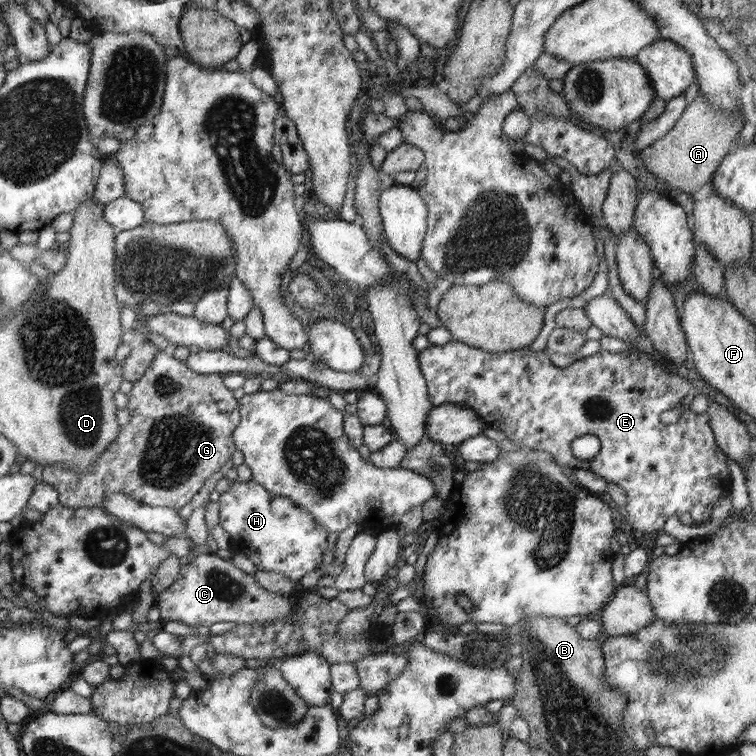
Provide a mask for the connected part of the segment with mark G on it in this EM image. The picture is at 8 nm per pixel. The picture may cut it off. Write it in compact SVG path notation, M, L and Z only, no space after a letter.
M158 349L150 368L144 373L142 378L139 378L134 383L134 388L126 396L129 402L126 410L130 411L132 419L126 425L122 425L117 439L101 454L101 457L98 458L96 463L92 463L84 472L71 472L67 466L62 466L61 464L51 464L43 470L42 480L56 488L59 494L60 505L65 505L68 508L98 507L104 502L106 495L123 492L131 496L134 500L139 500L142 504L147 504L151 507L166 507L179 510L192 500L192 496L200 490L200 486L204 484L204 480L210 478L212 474L216 474L230 460L230 454L236 450L237 445L234 444L233 432L236 430L236 426L239 425L238 422L241 422L241 414L238 414L238 400L232 396L232 389L224 385L223 378L220 375L196 372L185 361L176 359L174 355L166 354L164 350Z

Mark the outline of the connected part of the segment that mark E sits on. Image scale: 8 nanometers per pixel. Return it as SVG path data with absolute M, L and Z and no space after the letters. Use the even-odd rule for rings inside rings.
M452 338L451 341L444 345L429 345L427 348L419 353L419 363L421 371L425 375L425 379L428 381L428 389L430 398L433 402L433 406L454 404L466 408L470 408L476 412L477 417L483 420L485 426L494 427L504 434L508 440L516 443L518 446L526 447L527 449L538 449L549 452L554 460L557 460L558 464L563 467L573 467L575 470L584 468L584 470L591 470L598 476L604 478L607 482L613 482L623 488L626 491L628 502L625 506L622 506L626 510L626 516L628 522L633 529L633 536L644 532L660 532L664 523L672 516L679 516L688 512L688 514L696 521L697 524L702 524L705 521L710 520L713 508L716 504L727 502L730 496L732 478L730 477L730 471L728 470L728 464L726 463L727 456L720 450L717 445L716 434L713 432L713 427L709 423L708 409L710 404L713 404L713 400L708 399L707 411L703 413L693 413L690 409L682 409L682 402L689 393L692 384L689 380L676 376L676 374L670 374L666 370L662 370L662 366L658 362L654 362L650 355L647 353L638 351L637 348L613 353L606 350L598 351L591 356L578 359L571 365L561 368L555 366L550 359L548 359L548 351L534 351L531 347L524 347L520 350L513 350L510 352L486 352L485 349L474 348L473 345L464 344L462 341L458 341ZM672 408L678 409L682 416L680 420L675 424L664 424L660 420L660 414L666 412L666 410L672 410ZM583 434L593 434L599 438L601 442L601 449L598 454L597 460L580 460L572 454L571 442L577 437Z

